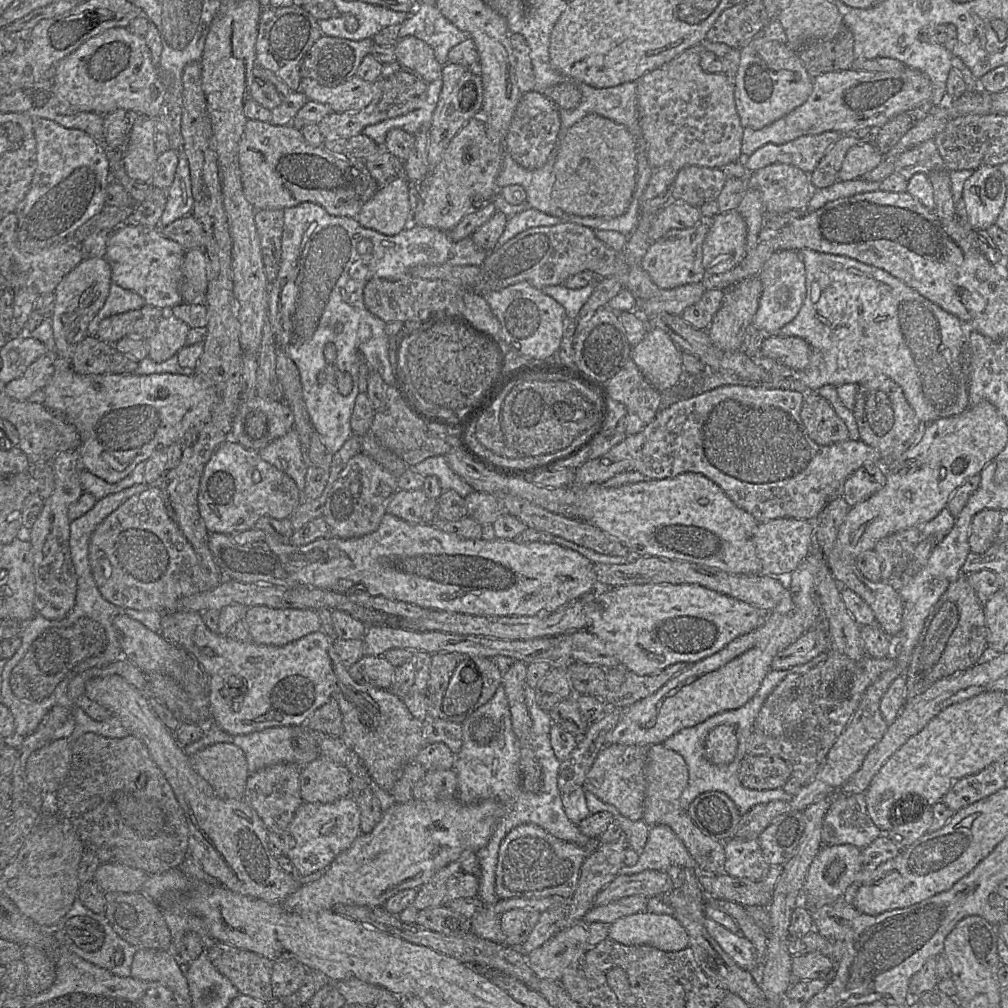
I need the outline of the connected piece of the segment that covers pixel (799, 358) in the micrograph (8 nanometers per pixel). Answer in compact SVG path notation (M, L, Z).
M766 335L761 352L763 357L797 370L806 368L813 356L807 341L796 336Z

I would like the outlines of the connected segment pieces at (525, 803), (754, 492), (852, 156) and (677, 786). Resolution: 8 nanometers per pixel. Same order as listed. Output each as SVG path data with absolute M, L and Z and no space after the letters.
M501 685L494 696L476 709L462 724L462 746L455 755L453 769L457 774L457 797L464 805L473 805L486 799L495 799L505 807L505 815L499 820L488 844L475 854L480 863L480 887L478 898L484 905L493 905L493 911L501 915L515 908L528 908L528 899L498 899L495 892L495 871L498 851L502 840L516 826L532 823L558 839L585 846L589 837L583 835L578 825L566 816L561 793L558 789L560 761L555 756L550 743L552 719L538 704L538 691L525 686L525 702L533 722L532 745L542 770L542 786L539 792L523 790L519 773L520 746L512 728L511 713L505 689Z
M723 385L702 394L681 399L659 410L655 418L639 433L627 436L622 442L614 446L603 456L597 459L587 460L575 470L575 478L572 486L577 488L586 487L594 483L603 484L617 474L626 471L638 471L648 479L671 478L685 472L694 472L702 474L717 484L736 506L750 513L758 523L780 518L794 518L813 523L816 516L833 498L841 496L842 486L852 473L866 462L881 463L881 457L875 448L867 445L862 440L847 439L830 445L820 445L814 442L807 434L801 420L800 411L803 401L804 394L802 392L789 389L764 388L758 385Z
M873 142L852 146L846 153L838 173L838 181L861 179L866 173L876 168L882 160Z
M663 744L651 745L648 748L646 764L646 795L642 820L648 826L669 826L685 846L695 861L701 874L721 874L725 861L724 842L710 838L702 833L680 805L680 798L688 783L687 765L678 753L667 749Z

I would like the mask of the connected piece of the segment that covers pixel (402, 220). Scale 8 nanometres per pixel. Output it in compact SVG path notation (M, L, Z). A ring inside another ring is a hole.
M398 176L381 186L358 213L358 223L387 236L399 234L411 222L411 185L405 176Z

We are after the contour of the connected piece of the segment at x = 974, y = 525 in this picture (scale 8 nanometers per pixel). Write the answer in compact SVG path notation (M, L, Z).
M983 510L972 519L968 543L970 552L985 553L993 544L1001 524L1001 511Z

